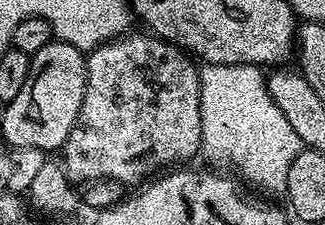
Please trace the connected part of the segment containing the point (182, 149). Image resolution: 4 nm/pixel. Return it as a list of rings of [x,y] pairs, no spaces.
[[[123,34],[116,40],[109,40],[107,44],[102,44],[98,48],[92,49],[86,56],[84,102],[80,106],[80,114],[72,126],[72,134],[68,134],[64,145],[64,153],[66,152],[64,171],[67,181],[73,182],[75,185],[85,185],[87,182],[93,181],[95,177],[117,180],[123,186],[129,186],[129,184],[134,183],[134,185],[137,185],[139,182],[145,181],[151,174],[157,173],[167,166],[177,165],[174,164],[177,160],[190,160],[194,155],[196,157],[199,155],[202,147],[202,77],[199,65],[187,53],[183,52],[181,48],[177,48],[174,44],[169,44],[166,40],[160,40],[153,34],[145,34],[146,36],[134,35]]]

